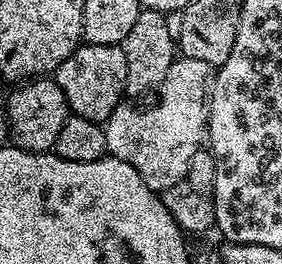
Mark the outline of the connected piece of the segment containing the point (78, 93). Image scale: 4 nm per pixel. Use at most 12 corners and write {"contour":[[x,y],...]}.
{"contour":[[83,43],[53,72],[67,110],[106,124],[124,102],[122,46]]}

